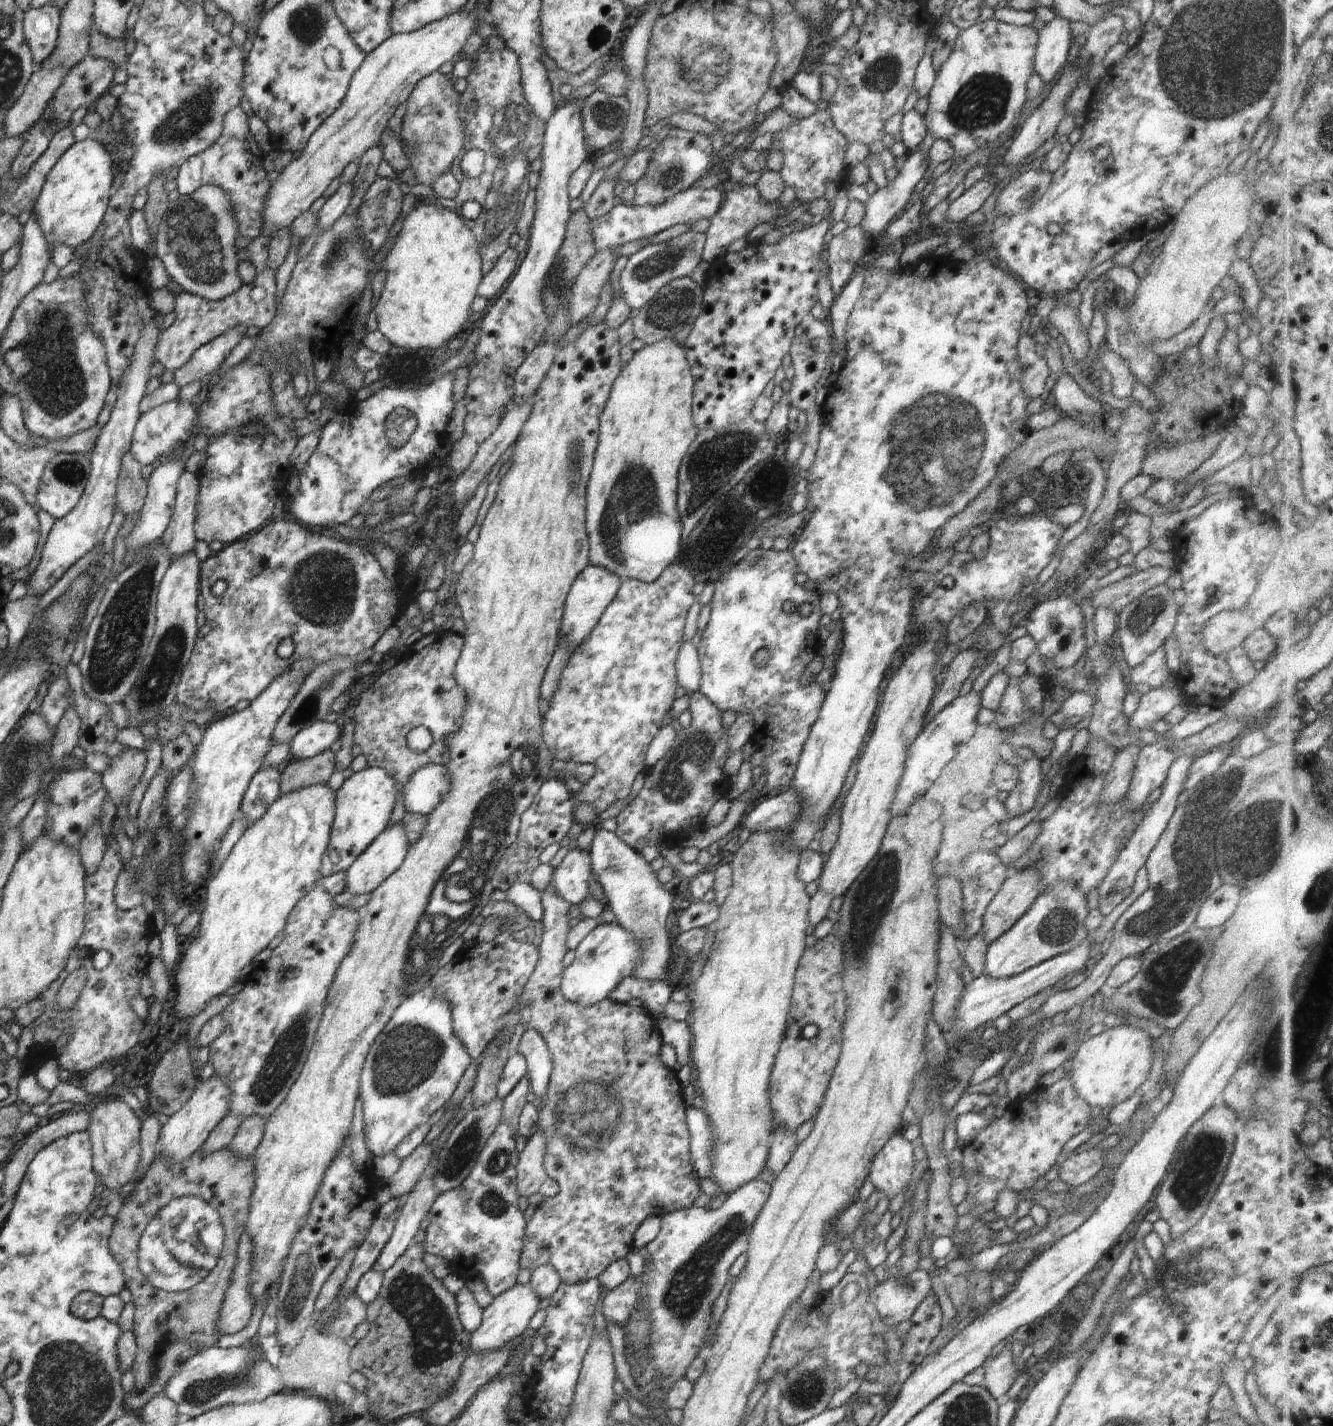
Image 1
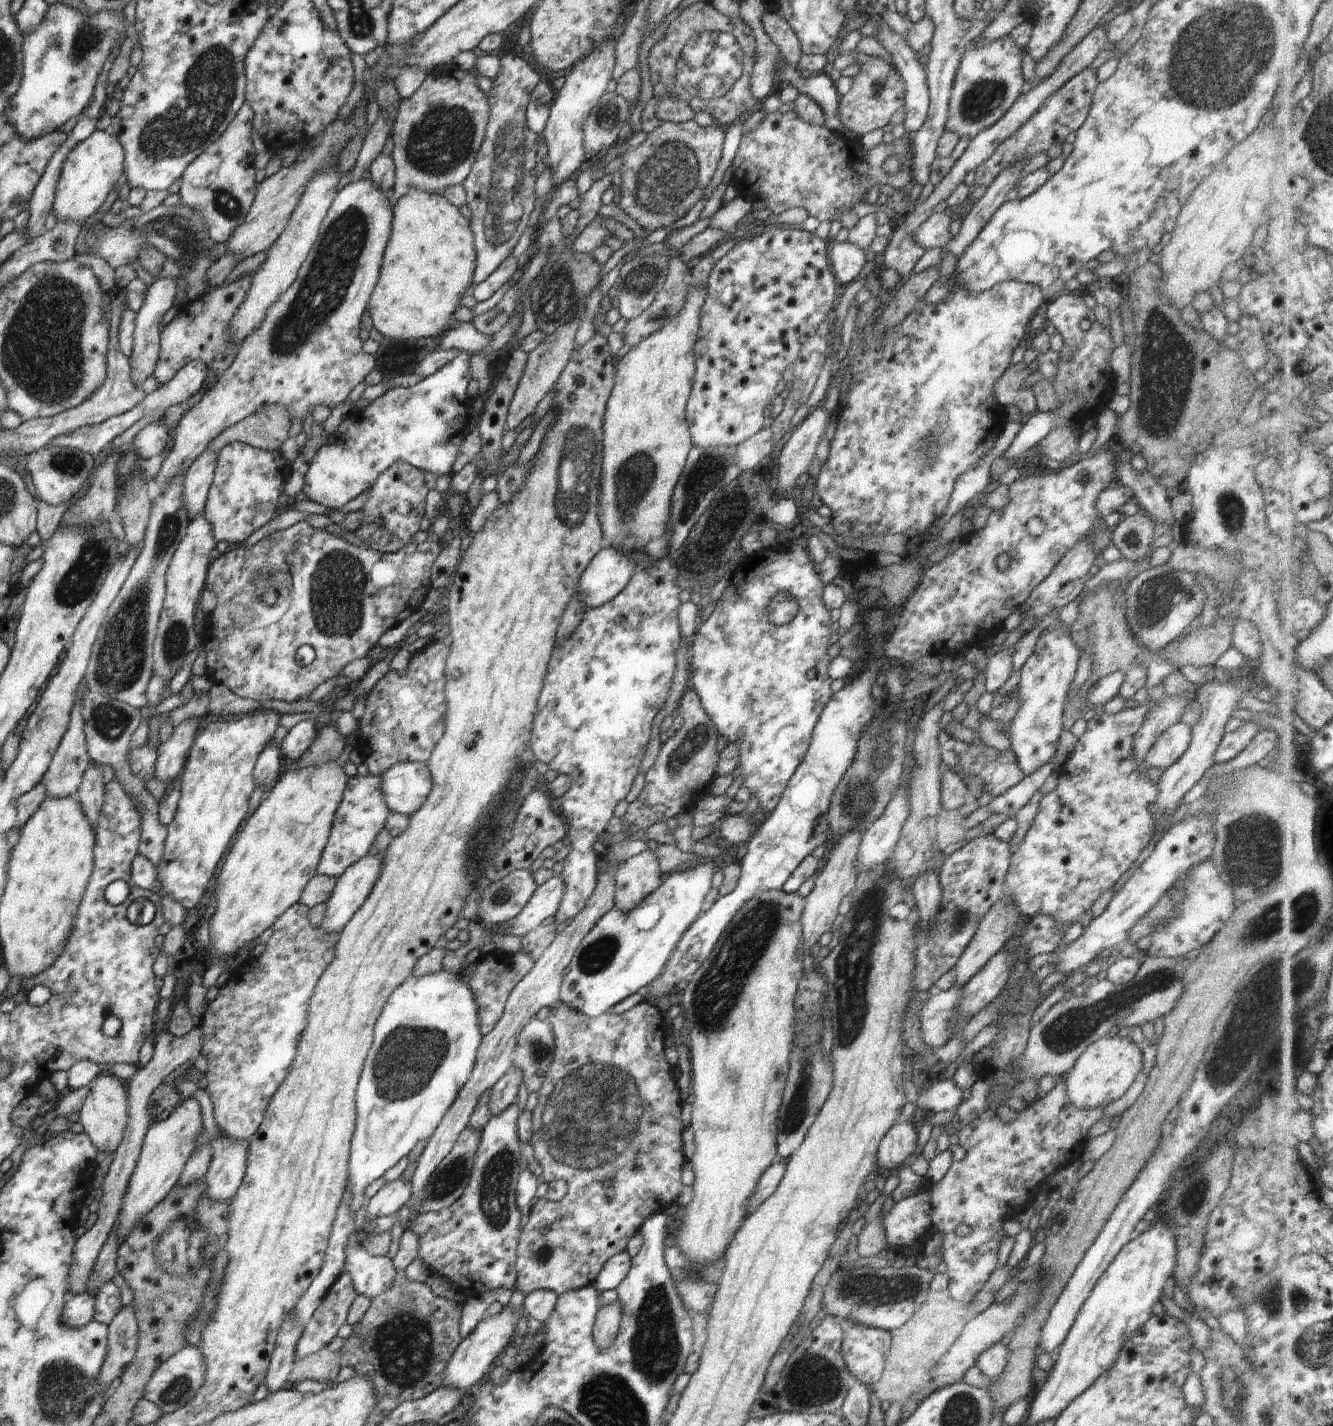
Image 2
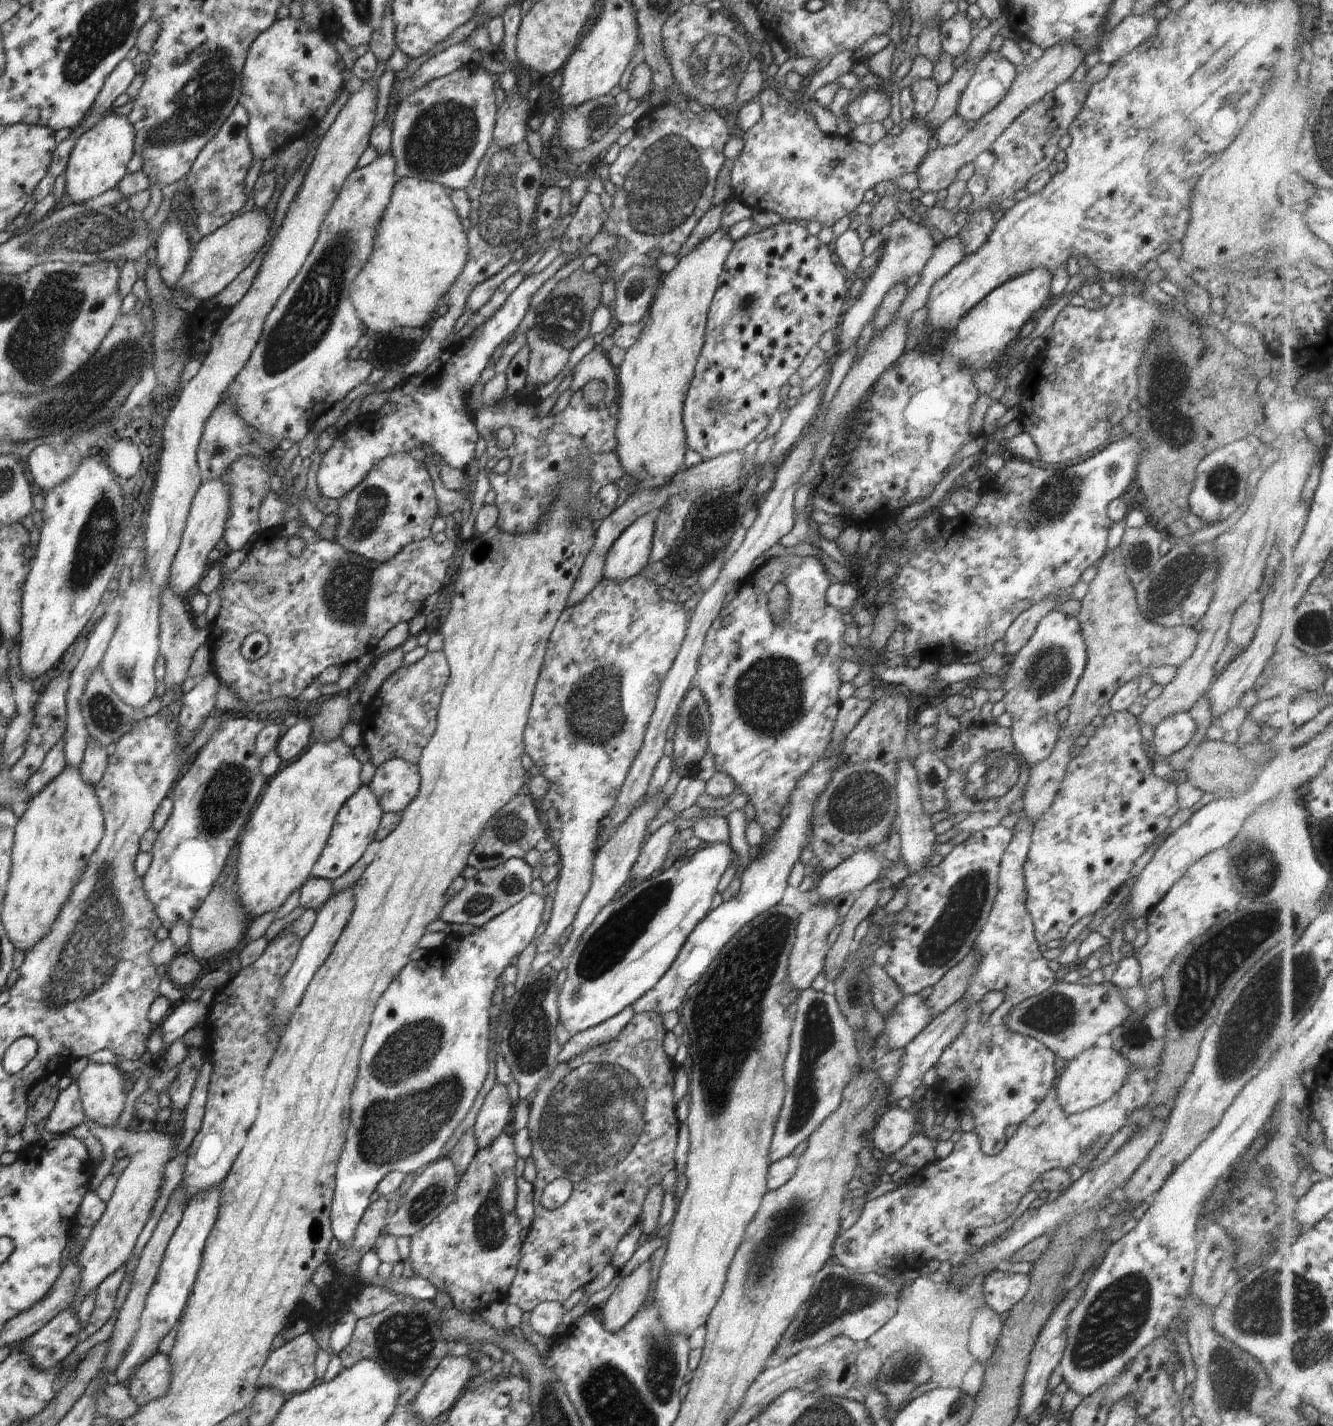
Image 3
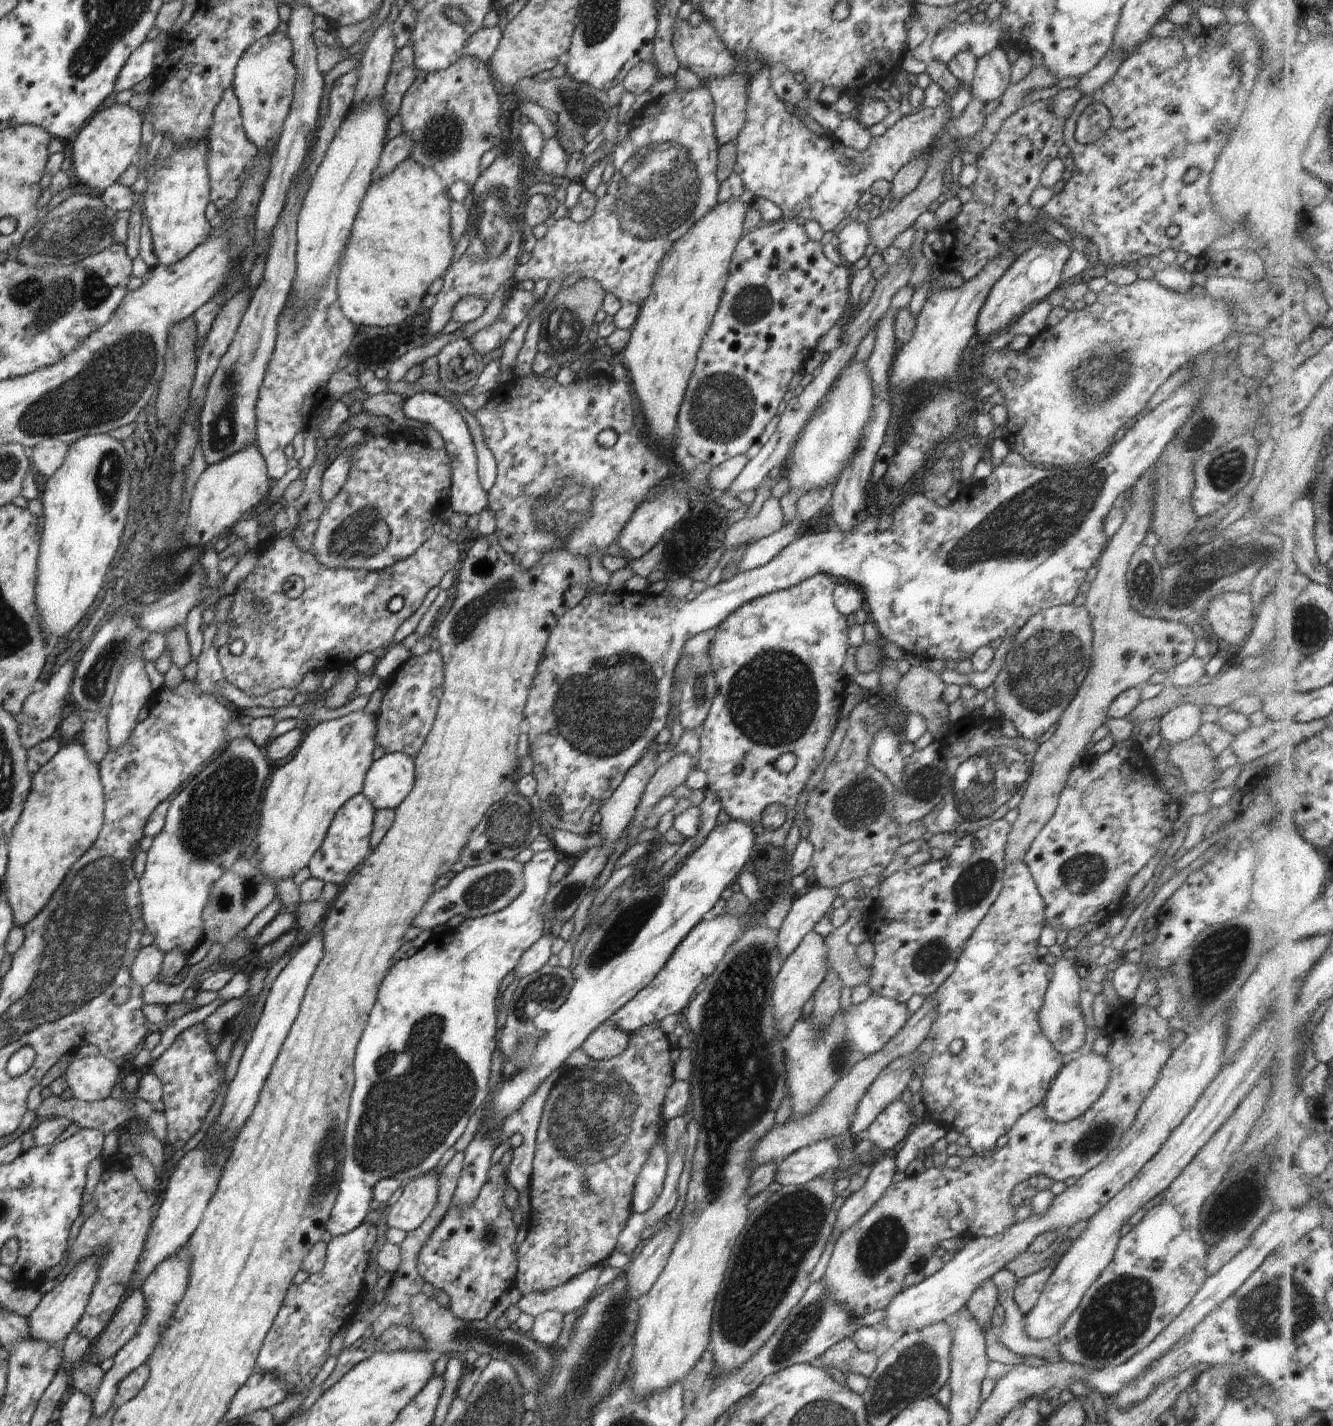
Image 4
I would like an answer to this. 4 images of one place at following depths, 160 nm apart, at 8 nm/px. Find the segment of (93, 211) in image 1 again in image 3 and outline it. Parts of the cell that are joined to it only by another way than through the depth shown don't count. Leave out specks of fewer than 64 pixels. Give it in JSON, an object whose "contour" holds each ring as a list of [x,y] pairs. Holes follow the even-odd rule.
{"contour":[[[104,115],[90,130],[82,133],[71,150],[65,170],[65,198],[75,205],[82,205],[106,191],[116,188],[126,175],[126,166],[135,152],[135,130],[127,117]]]}

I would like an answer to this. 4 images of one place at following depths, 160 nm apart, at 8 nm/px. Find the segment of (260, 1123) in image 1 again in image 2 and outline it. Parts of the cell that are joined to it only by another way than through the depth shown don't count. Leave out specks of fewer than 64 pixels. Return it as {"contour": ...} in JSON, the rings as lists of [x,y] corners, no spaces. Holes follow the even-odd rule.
{"contour":[[[209,1101],[201,1102],[200,1106],[201,1118],[203,1128],[206,1128],[206,1134],[212,1136],[208,1143],[211,1147],[212,1161],[210,1162],[206,1175],[202,1178],[204,1180],[204,1190],[206,1196],[210,1200],[228,1200],[234,1197],[236,1190],[240,1188],[244,1174],[246,1173],[246,1152],[248,1152],[248,1142],[236,1142],[224,1134],[220,1134],[216,1122],[214,1122],[213,1105]]]}

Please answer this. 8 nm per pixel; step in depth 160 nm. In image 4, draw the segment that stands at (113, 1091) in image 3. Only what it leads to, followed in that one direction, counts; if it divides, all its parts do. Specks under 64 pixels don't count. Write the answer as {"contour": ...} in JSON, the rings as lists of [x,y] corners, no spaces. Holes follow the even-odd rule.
{"contour":[[[100,1054],[75,1058],[64,1076],[74,1097],[93,1103],[110,1097],[114,1085],[119,1084],[120,1069],[114,1065],[112,1057]]]}

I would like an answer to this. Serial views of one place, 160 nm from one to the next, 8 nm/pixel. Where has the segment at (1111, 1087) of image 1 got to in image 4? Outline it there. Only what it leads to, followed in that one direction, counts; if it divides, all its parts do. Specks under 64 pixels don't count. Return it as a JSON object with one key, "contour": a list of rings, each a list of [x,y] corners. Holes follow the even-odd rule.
{"contour":[[[1094,1050],[1081,1053],[1080,1056],[1063,1065],[1060,1072],[1054,1077],[1045,1100],[1042,1102],[1047,1117],[1057,1123],[1067,1123],[1078,1118],[1100,1098],[1108,1086],[1109,1078],[1110,1067],[1106,1056]]]}

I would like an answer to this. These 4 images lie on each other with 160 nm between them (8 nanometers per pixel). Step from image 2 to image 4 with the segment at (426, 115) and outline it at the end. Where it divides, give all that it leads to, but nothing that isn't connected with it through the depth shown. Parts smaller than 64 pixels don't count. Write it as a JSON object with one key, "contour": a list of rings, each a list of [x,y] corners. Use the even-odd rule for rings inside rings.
{"contour":[[[460,57],[448,68],[428,73],[415,70],[414,82],[404,93],[399,108],[402,133],[412,138],[409,160],[423,167],[432,167],[449,189],[454,182],[462,180],[470,187],[480,176],[480,158],[496,145],[504,145],[502,133],[498,127],[499,110],[498,90],[492,83],[492,74],[480,59]]]}

